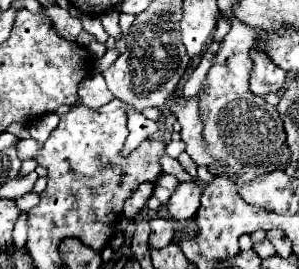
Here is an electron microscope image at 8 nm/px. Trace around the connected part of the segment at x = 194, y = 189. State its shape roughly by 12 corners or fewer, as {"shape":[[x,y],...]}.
{"shape":[[195,181],[179,183],[167,203],[169,215],[191,219],[203,189]]}

